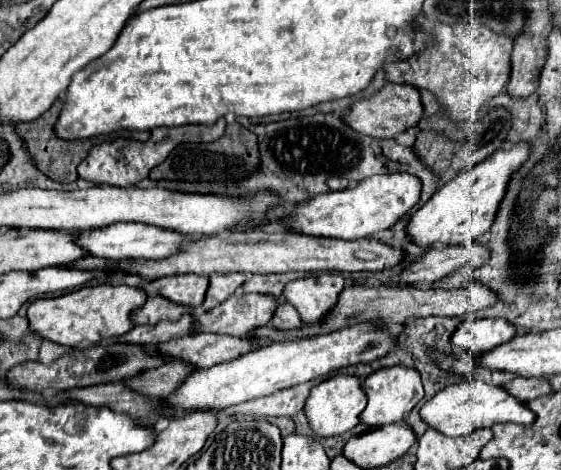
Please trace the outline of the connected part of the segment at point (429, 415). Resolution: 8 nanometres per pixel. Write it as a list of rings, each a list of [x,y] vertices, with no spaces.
[[[461,381],[445,387],[421,407],[421,417],[429,423],[429,427],[435,427],[437,431],[449,437],[469,435],[479,427],[493,427],[497,423],[507,423],[507,421],[525,427],[533,425],[535,421],[535,413],[523,401],[507,393],[507,389],[499,385],[487,385],[483,381],[471,381],[471,383]]]

